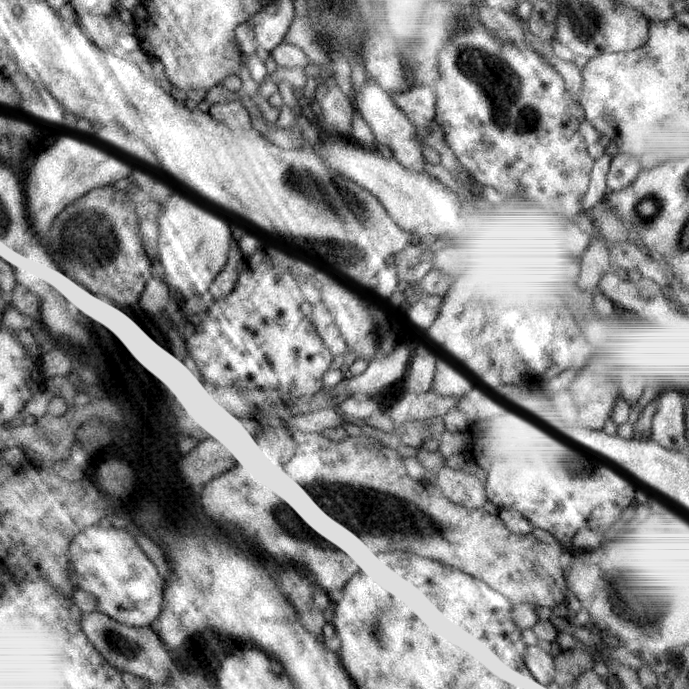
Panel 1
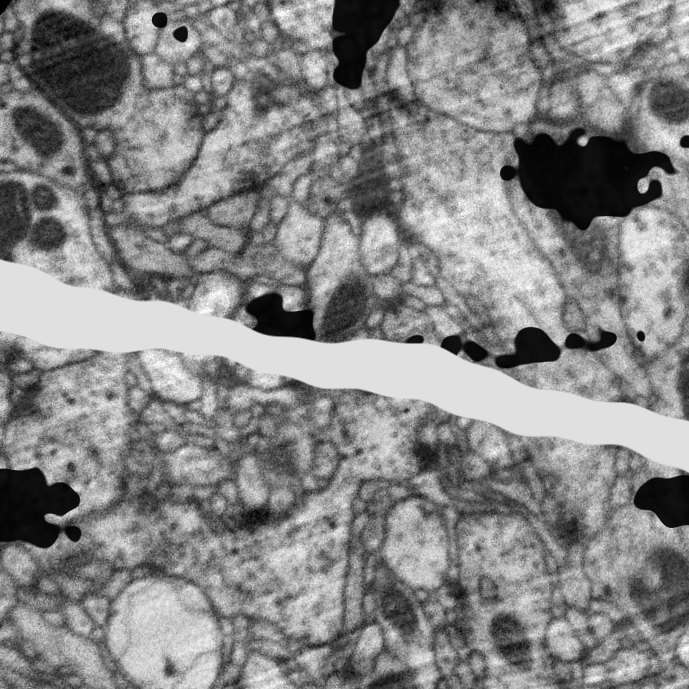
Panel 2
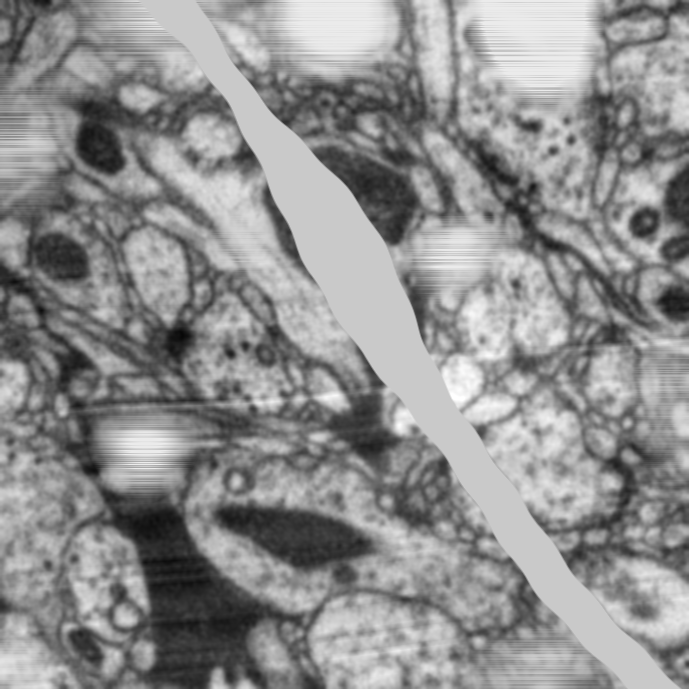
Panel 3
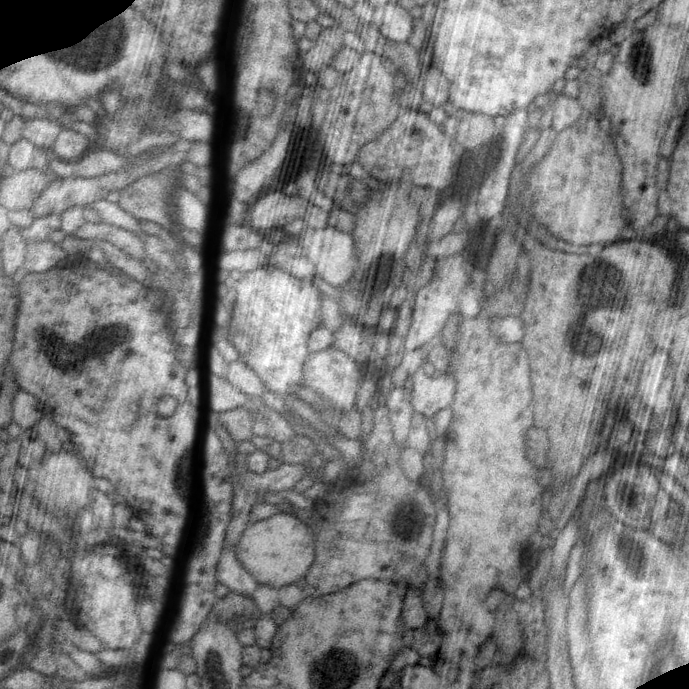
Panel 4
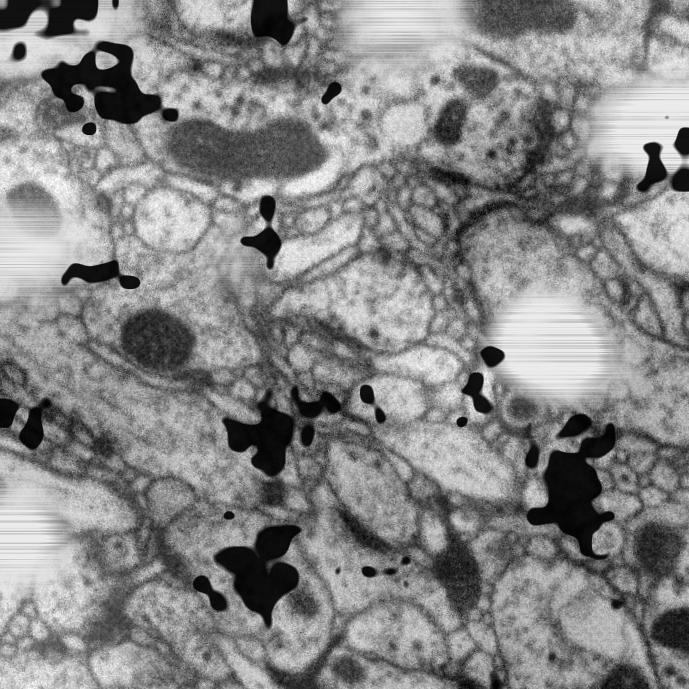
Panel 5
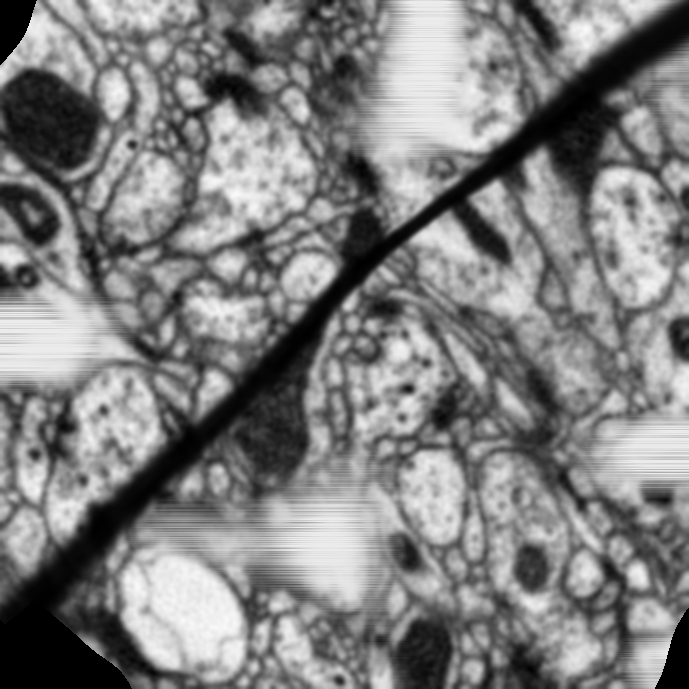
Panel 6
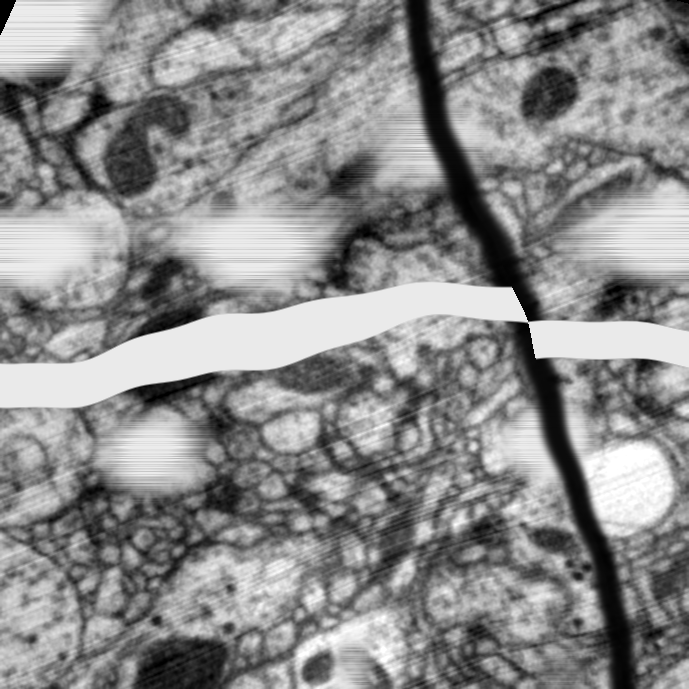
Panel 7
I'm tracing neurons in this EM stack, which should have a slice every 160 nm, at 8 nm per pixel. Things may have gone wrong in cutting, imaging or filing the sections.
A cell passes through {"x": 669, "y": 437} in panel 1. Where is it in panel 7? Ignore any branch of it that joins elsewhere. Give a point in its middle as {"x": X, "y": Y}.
{"x": 99, "y": 632}

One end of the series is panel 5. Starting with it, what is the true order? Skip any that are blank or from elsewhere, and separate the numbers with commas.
5, 4, 7, 2, 6, 3, 1

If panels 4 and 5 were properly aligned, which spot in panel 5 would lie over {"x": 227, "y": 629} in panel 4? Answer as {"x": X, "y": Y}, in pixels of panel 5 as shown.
{"x": 115, "y": 149}

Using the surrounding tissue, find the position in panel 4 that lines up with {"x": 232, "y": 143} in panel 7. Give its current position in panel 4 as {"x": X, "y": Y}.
{"x": 552, "y": 384}

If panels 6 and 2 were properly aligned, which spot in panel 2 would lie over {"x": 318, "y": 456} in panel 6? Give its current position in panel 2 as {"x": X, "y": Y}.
{"x": 314, "y": 493}

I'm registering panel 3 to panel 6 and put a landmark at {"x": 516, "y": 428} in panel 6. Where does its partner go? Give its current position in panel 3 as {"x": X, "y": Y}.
{"x": 128, "y": 353}

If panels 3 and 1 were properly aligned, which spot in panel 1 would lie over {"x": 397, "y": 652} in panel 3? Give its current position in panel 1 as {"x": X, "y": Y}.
{"x": 417, "y": 636}

